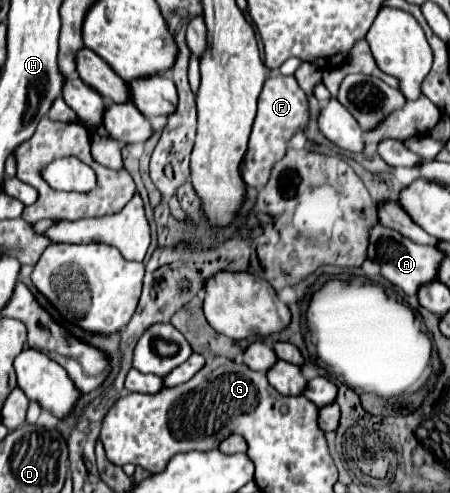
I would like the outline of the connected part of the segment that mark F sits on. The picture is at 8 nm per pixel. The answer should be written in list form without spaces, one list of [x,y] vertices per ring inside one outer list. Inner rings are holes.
[[[276,76],[266,80],[264,90],[260,94],[258,100],[258,114],[256,114],[256,122],[250,134],[250,142],[248,142],[248,152],[244,156],[240,174],[244,184],[258,188],[264,186],[264,182],[268,182],[268,170],[272,168],[272,162],[276,162],[276,158],[282,158],[284,150],[288,148],[290,138],[302,130],[308,124],[308,104],[306,104],[306,94],[300,90],[298,82],[294,76]]]

